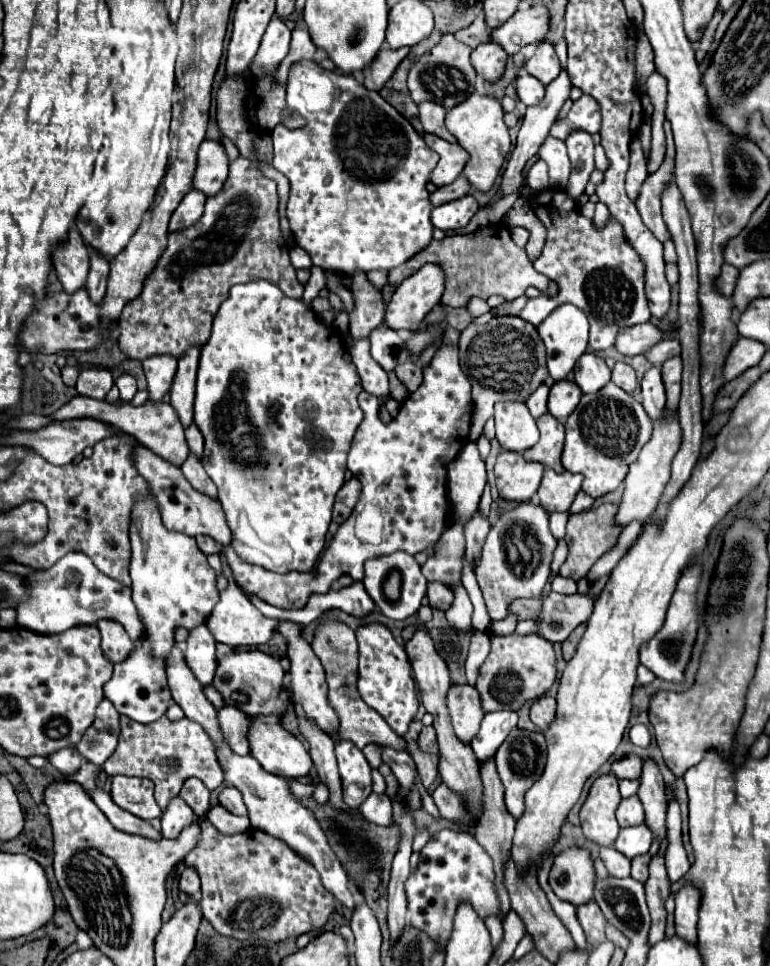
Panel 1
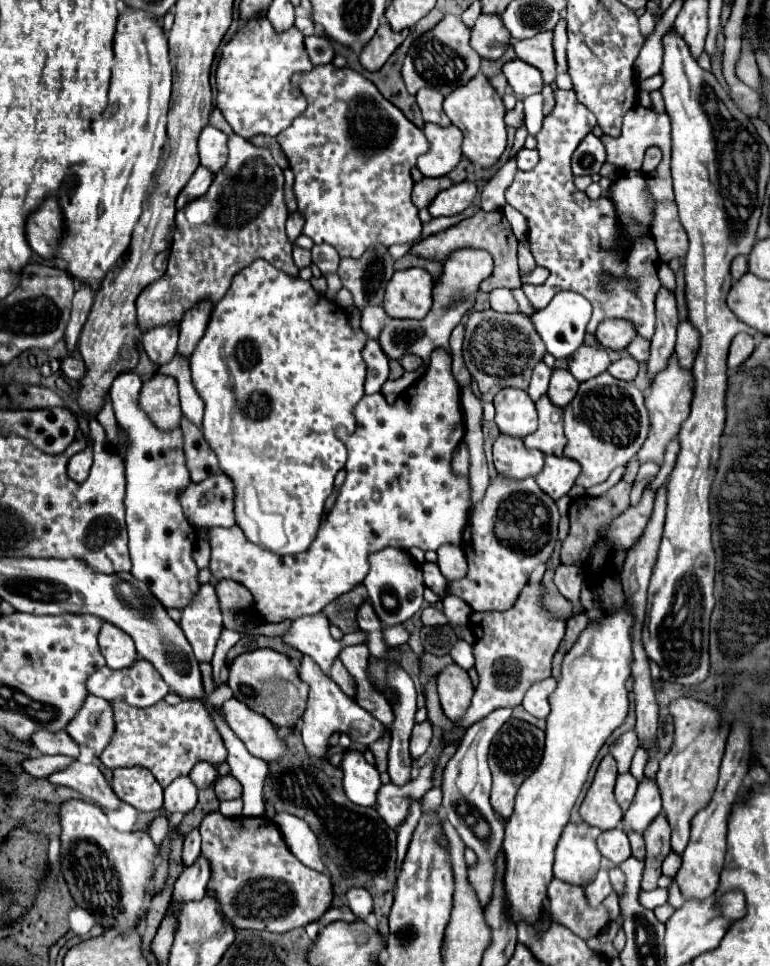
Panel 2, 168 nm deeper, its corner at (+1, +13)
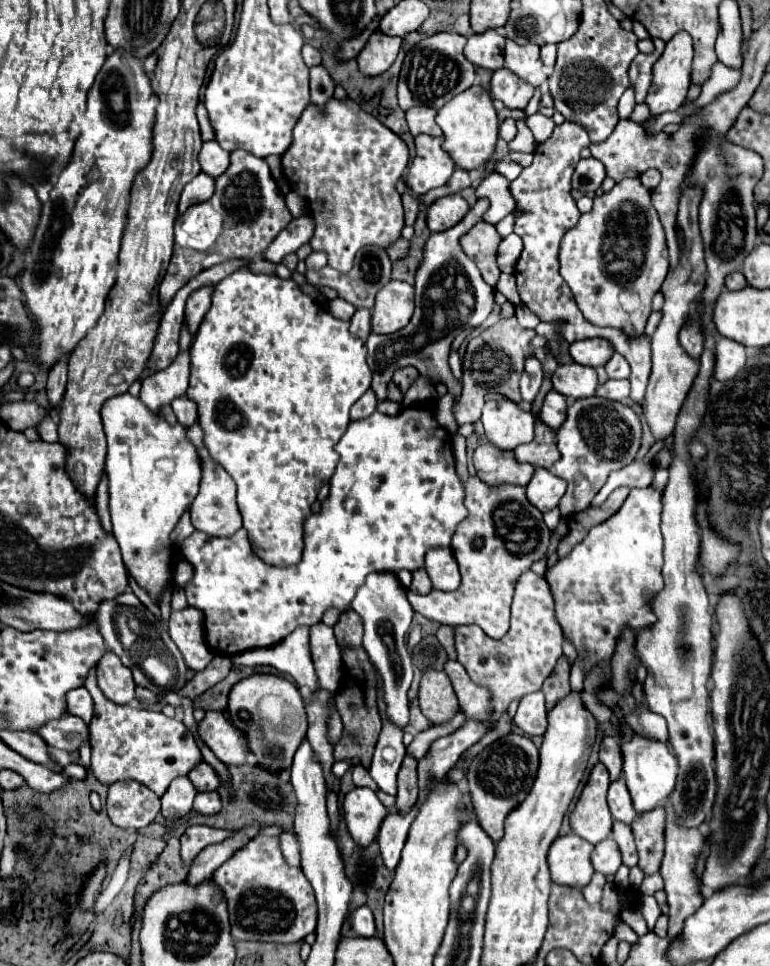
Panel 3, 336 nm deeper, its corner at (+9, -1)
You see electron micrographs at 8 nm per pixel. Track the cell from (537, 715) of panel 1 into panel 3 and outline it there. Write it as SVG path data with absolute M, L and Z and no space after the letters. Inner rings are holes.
M533 692L529 696L523 696L513 720L523 732L527 732L531 736L543 736L543 732L547 730L545 696L541 692Z

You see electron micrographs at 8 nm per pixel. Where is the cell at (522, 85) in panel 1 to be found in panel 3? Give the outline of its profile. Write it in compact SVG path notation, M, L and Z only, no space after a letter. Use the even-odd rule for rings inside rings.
M499 68L493 72L491 78L491 98L501 100L507 108L525 108L527 102L533 96L533 86L529 86L525 80L517 78L511 70Z

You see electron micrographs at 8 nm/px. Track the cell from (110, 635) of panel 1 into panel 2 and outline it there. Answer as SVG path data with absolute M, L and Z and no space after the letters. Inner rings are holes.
M103 622L101 626L99 646L101 646L101 654L107 660L107 666L113 670L131 666L131 662L137 658L133 638L109 622Z

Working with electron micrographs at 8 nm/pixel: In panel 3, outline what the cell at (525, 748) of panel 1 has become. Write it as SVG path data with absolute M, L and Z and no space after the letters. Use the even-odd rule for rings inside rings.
M519 734L503 736L477 754L467 768L467 788L477 822L489 834L493 842L503 838L503 822L511 810L515 810L529 794L539 768L539 750L529 738Z

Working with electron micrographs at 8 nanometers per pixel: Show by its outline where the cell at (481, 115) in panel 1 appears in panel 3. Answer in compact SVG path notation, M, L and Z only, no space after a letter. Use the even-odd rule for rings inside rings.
M471 86L461 92L457 98L449 100L437 114L435 122L443 130L443 150L449 152L453 162L463 170L475 170L481 164L487 164L495 152L499 120L493 108L489 92L481 86Z

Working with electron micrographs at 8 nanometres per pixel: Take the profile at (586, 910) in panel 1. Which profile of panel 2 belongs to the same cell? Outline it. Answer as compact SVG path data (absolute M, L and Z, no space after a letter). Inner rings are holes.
M605 868L599 870L597 878L595 878L589 886L585 886L585 896L587 896L589 904L593 904L593 906L599 906L599 904L603 902L603 898L605 898L607 894L611 894L611 892L613 892L613 888L611 888L609 874L607 874Z

